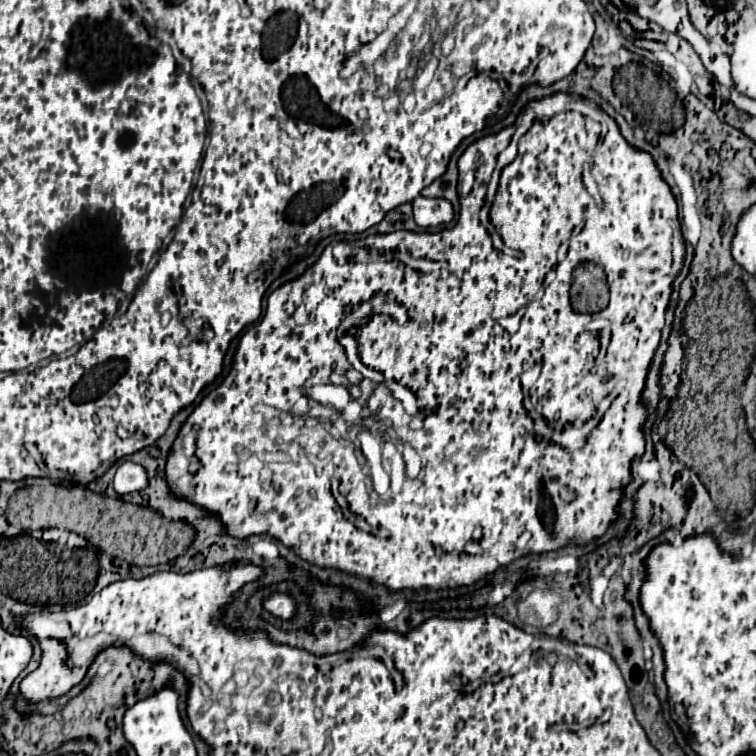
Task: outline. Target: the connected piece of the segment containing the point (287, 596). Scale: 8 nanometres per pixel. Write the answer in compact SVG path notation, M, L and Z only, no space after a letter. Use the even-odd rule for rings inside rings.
M274 592L264 600L264 610L282 620L292 620L298 614L296 598L290 592Z

